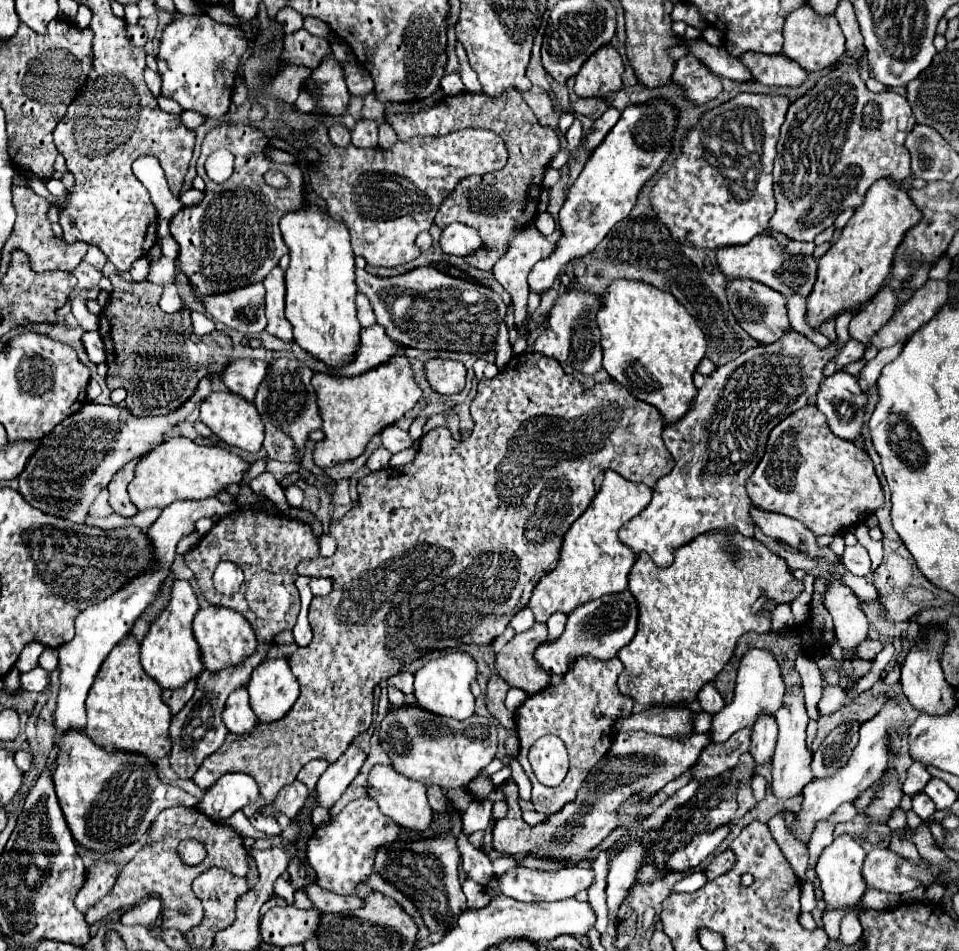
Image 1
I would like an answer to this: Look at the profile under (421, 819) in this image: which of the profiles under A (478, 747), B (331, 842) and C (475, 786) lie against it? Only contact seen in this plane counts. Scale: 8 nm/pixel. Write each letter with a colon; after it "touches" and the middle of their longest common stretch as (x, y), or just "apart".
A: touches (408, 777)
B: touches (383, 812)
C: apart

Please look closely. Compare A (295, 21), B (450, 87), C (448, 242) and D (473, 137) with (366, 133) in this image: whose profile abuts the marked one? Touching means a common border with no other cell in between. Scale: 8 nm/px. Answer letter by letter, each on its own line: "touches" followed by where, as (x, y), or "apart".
A: apart
B: apart
C: apart
D: touches (363, 147)

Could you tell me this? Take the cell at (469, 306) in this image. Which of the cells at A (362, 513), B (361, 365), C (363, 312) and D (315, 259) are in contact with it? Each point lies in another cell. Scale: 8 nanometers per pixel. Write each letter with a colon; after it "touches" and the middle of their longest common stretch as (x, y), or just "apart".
A: touches (506, 363)
B: touches (388, 334)
C: touches (370, 303)
D: touches (354, 281)

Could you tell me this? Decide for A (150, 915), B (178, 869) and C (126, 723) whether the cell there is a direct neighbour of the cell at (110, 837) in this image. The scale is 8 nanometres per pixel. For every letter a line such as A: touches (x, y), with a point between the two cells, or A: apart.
A: apart
B: touches (167, 808)
C: touches (118, 751)

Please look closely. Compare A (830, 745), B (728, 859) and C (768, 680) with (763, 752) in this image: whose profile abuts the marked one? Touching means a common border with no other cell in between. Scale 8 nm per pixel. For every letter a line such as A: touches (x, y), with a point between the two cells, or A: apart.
A: apart
B: apart
C: touches (760, 717)

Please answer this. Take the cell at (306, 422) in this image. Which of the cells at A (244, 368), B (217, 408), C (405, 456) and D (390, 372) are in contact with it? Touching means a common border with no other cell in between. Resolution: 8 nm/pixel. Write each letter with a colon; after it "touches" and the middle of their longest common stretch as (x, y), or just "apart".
A: touches (262, 380)
B: touches (258, 412)
C: apart
D: touches (316, 402)

